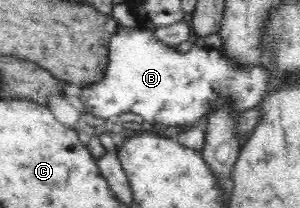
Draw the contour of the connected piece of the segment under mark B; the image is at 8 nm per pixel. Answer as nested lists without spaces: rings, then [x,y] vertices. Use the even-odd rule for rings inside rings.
[[[117,25],[120,29],[116,29],[118,33],[110,39],[110,53],[108,53],[108,59],[105,63],[105,69],[103,70],[103,76],[94,82],[90,82],[89,85],[84,85],[84,89],[82,89],[82,93],[86,93],[88,95],[88,105],[90,107],[86,107],[86,111],[95,115],[96,117],[104,118],[104,119],[114,119],[119,116],[121,113],[136,113],[141,115],[143,119],[146,119],[146,124],[154,121],[154,123],[162,123],[164,127],[168,127],[170,125],[188,125],[188,123],[194,123],[196,119],[200,119],[200,117],[204,117],[214,105],[216,105],[216,91],[218,91],[218,95],[230,95],[232,99],[234,99],[234,103],[236,103],[236,107],[242,110],[252,109],[253,107],[257,107],[257,103],[261,101],[263,95],[266,92],[269,92],[269,85],[267,85],[267,81],[269,80],[269,71],[265,71],[264,67],[260,65],[247,65],[238,64],[234,60],[234,58],[227,57],[226,54],[222,54],[221,50],[218,48],[210,48],[210,51],[206,51],[206,47],[204,49],[198,49],[195,45],[188,51],[188,53],[178,53],[176,51],[176,47],[168,47],[168,45],[164,44],[164,41],[158,40],[158,37],[154,34],[153,30],[148,30],[147,28],[138,26],[135,28],[126,28],[121,25]]]

